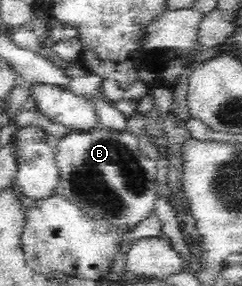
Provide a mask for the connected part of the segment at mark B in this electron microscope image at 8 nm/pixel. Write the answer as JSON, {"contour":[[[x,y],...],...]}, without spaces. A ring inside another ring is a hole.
{"contour":[[[113,129],[72,131],[58,141],[54,156],[60,171],[59,193],[79,206],[81,214],[107,226],[121,240],[154,213],[157,191],[157,162],[141,153],[137,135]]]}

